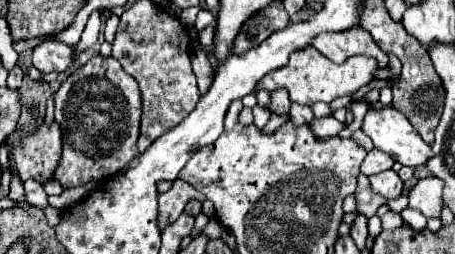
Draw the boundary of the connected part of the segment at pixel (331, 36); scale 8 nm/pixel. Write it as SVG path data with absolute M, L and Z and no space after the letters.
M353 28L349 32L325 32L313 40L313 46L323 54L331 54L331 60L341 64L353 54L369 54L377 60L377 68L385 68L389 64L389 58L385 52L377 50L377 44L373 44L373 38L363 28Z

